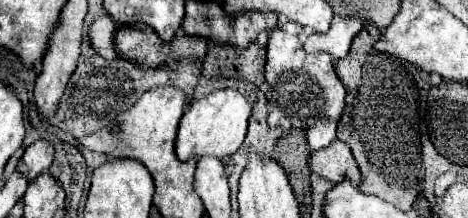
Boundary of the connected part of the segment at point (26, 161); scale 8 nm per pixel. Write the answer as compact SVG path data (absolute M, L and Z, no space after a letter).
M38 140L38 142L34 142L32 146L26 148L26 152L24 152L24 156L20 158L16 170L18 170L20 174L24 174L24 178L26 178L28 182L32 182L32 180L38 178L44 170L50 168L52 160L54 160L54 148L52 148L52 144L48 144L48 142L44 142L44 140Z

